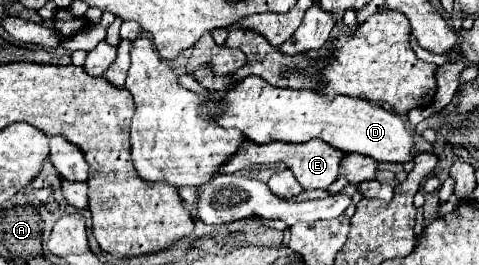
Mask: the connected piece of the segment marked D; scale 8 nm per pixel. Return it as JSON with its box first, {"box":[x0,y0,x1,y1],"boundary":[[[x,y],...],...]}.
{"box":[217,76,443,164],"boundary":[[[249,76],[231,90],[223,94],[221,100],[221,114],[217,122],[223,128],[237,128],[241,130],[251,142],[267,144],[267,142],[291,142],[301,144],[313,138],[321,138],[343,152],[357,152],[363,156],[371,156],[377,162],[399,162],[405,164],[413,160],[421,152],[433,152],[433,144],[429,144],[421,132],[425,128],[433,128],[435,119],[443,122],[441,112],[433,118],[423,120],[417,130],[407,130],[403,118],[399,114],[387,112],[383,106],[361,100],[361,98],[347,98],[337,96],[335,100],[325,100],[325,96],[317,94],[315,90],[283,90],[267,84],[259,76]]]}

